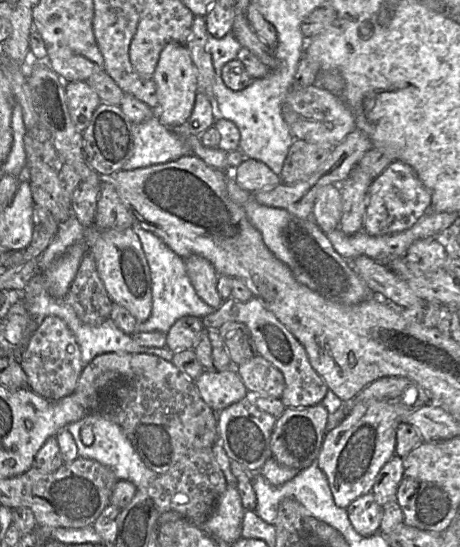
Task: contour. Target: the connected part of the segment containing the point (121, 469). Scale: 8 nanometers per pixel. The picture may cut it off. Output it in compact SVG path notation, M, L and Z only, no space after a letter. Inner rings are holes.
M102 413L88 414L80 421L69 424L67 430L71 433L77 445L78 457L96 460L109 467L118 480L132 482L137 489L140 489L149 486L157 478L158 474L144 464L121 428ZM86 425L92 427L94 434L94 441L89 446L85 445L80 438L80 431Z

